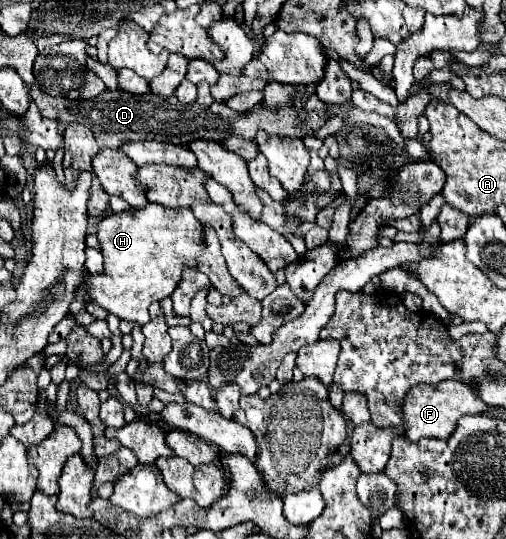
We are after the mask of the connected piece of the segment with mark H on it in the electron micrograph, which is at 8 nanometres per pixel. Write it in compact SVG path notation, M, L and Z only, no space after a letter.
M147 203L145 209L127 209L123 213L109 213L101 219L99 231L97 231L99 247L105 259L105 269L103 273L87 273L83 275L83 281L79 287L75 287L75 299L79 297L79 291L83 291L83 301L85 303L95 303L103 307L107 313L127 319L127 321L137 321L139 325L145 325L151 321L149 317L149 305L153 301L161 301L173 293L177 283L181 281L183 267L195 267L197 257L203 253L205 243L203 243L203 233L199 221L193 217L191 209L169 209L157 203Z

